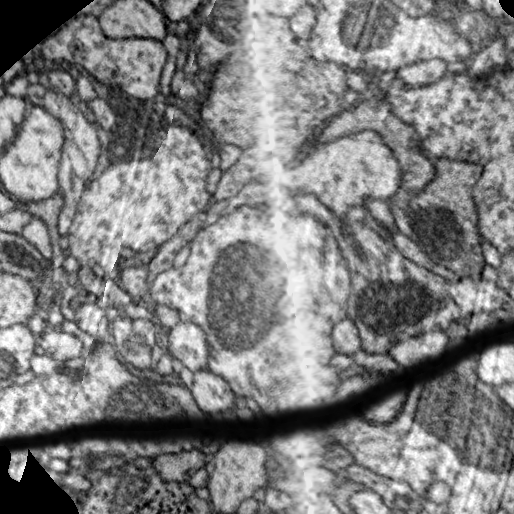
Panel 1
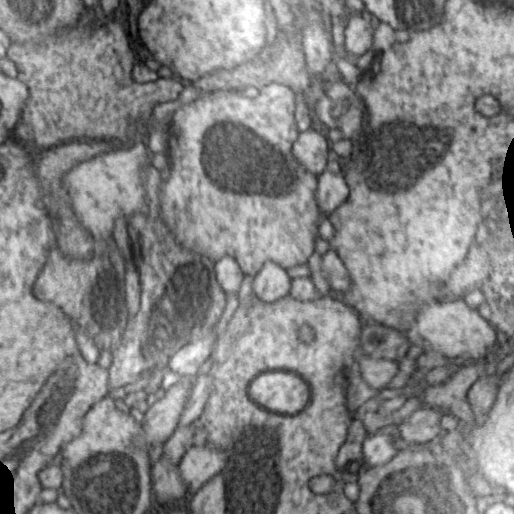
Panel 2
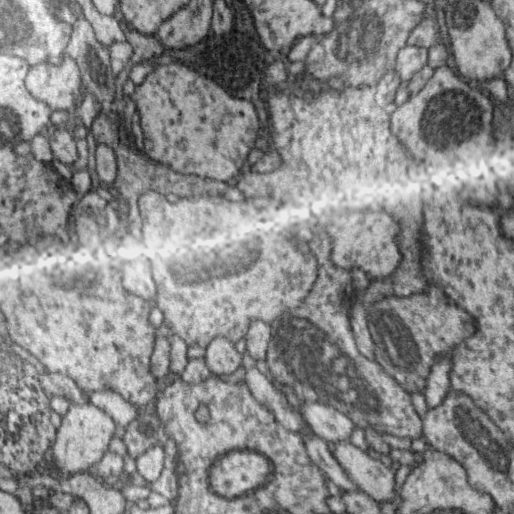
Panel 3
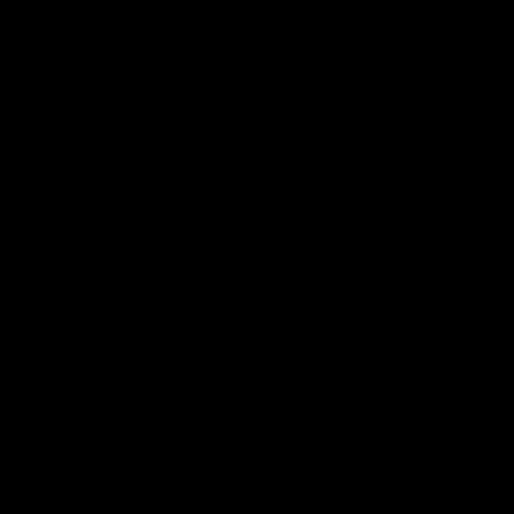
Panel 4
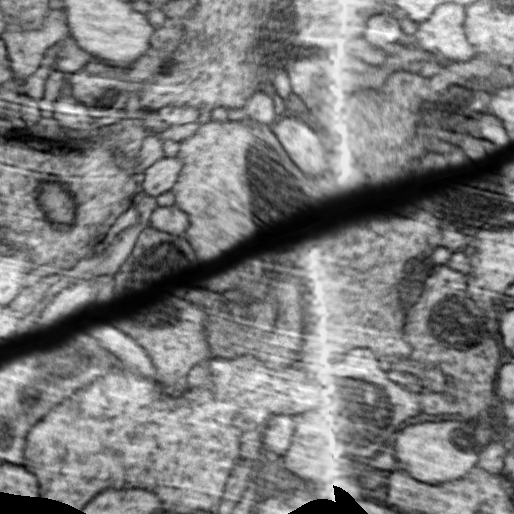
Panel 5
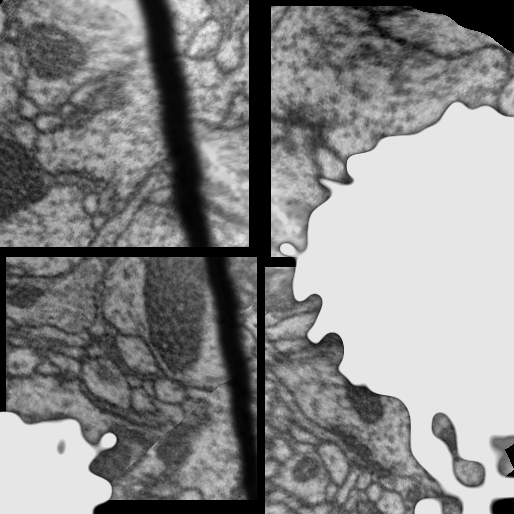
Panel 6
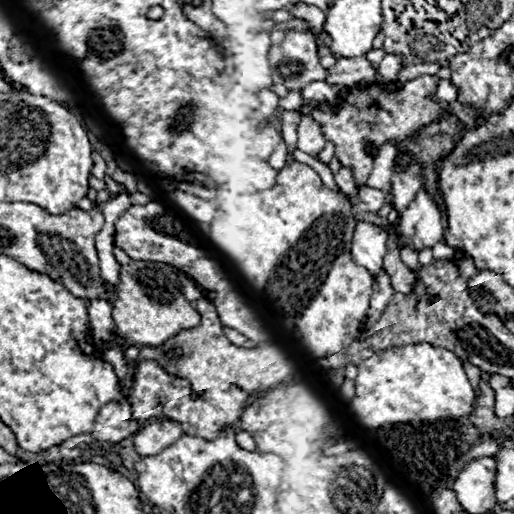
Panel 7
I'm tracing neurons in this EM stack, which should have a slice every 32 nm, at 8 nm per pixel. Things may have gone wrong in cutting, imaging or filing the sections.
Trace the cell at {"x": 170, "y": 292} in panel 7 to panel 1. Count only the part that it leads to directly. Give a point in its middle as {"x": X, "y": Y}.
{"x": 443, "y": 216}

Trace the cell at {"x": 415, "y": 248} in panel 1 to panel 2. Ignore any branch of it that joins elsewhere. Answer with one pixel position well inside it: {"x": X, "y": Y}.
{"x": 131, "y": 283}

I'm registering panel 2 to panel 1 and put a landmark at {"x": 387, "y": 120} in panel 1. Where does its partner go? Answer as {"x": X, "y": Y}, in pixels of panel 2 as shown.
{"x": 43, "y": 179}

